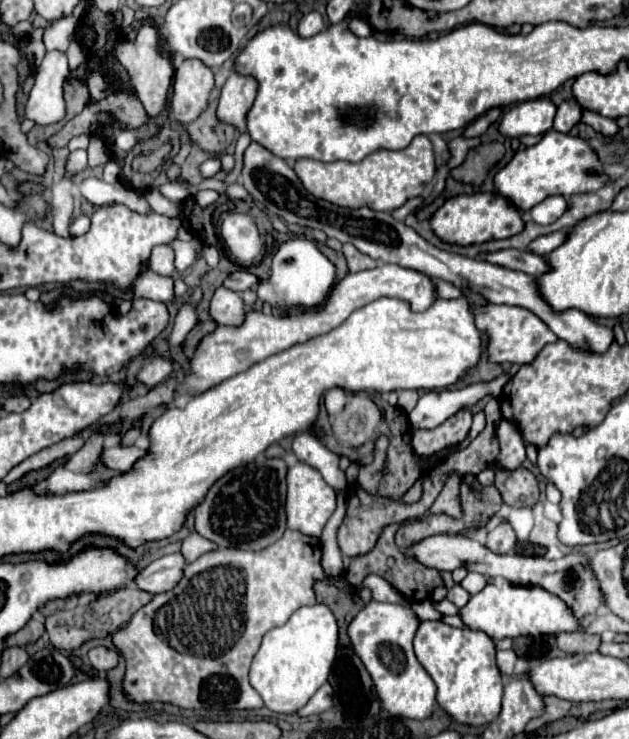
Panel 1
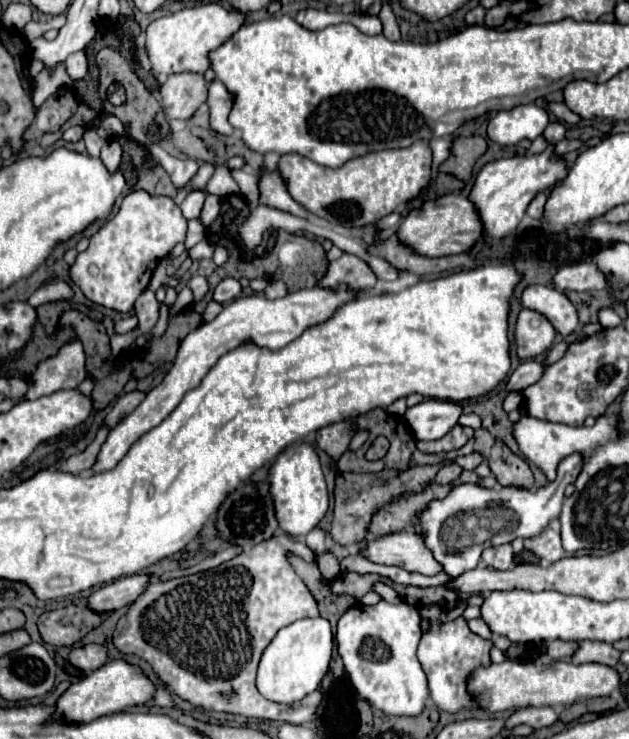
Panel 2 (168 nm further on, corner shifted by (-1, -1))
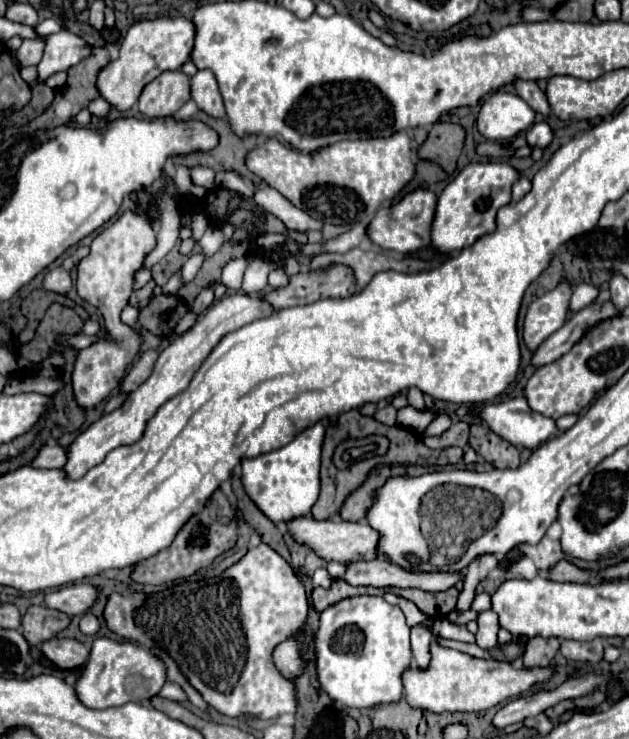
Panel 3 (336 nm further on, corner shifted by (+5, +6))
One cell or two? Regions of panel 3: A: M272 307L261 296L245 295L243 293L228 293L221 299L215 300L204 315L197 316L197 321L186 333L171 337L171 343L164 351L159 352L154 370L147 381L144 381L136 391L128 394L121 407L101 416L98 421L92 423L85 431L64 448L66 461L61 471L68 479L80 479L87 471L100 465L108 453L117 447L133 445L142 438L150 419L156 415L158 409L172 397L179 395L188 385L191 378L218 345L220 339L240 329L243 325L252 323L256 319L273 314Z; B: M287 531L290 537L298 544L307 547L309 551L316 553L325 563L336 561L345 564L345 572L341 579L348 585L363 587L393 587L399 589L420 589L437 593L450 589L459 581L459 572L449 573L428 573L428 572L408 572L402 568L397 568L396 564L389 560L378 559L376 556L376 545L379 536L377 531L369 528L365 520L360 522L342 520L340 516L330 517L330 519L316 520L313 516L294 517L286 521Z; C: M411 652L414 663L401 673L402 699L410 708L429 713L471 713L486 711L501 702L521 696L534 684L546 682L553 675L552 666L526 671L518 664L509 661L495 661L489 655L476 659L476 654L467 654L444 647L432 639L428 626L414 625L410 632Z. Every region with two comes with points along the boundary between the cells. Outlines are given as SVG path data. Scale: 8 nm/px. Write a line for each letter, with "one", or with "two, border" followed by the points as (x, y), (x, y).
A: one
B: two, border (376, 558), (371, 557), (348, 561), (345, 564)
C: two, border (432, 639), (428, 645), (427, 664), (421, 666), (414, 663)

